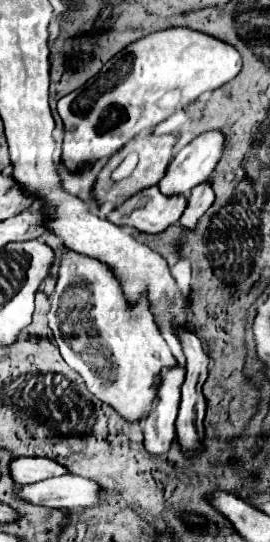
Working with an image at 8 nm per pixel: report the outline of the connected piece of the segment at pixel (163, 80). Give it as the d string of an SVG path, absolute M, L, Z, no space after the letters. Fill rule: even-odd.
M189 28L161 30L129 44L85 88L77 88L57 102L57 112L65 126L61 164L71 174L93 168L101 158L119 152L137 134L153 130L201 94L233 80L239 70L241 56L231 44Z

